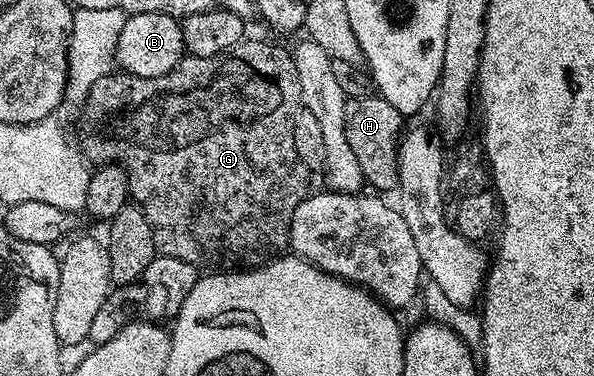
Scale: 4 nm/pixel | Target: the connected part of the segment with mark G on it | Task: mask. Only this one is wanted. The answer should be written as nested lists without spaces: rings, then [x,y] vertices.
[[[245,38],[241,40],[239,44],[234,45],[230,50],[219,52],[217,56],[211,56],[210,58],[202,58],[201,56],[194,56],[191,54],[185,55],[184,59],[178,62],[178,66],[174,66],[174,70],[170,70],[158,78],[142,78],[141,76],[129,76],[127,74],[113,74],[106,78],[102,78],[96,82],[90,90],[90,94],[84,103],[78,120],[79,124],[81,123],[81,134],[88,139],[88,148],[86,147],[87,155],[91,157],[93,161],[96,159],[96,162],[99,162],[100,164],[120,164],[126,170],[126,174],[128,175],[129,197],[131,197],[131,199],[135,201],[135,203],[146,214],[146,218],[154,230],[154,246],[159,255],[169,256],[170,258],[182,258],[182,262],[190,262],[204,270],[247,270],[250,268],[258,268],[260,265],[268,263],[269,260],[276,259],[277,256],[281,255],[281,253],[289,247],[291,219],[294,216],[294,210],[298,209],[298,204],[302,202],[310,192],[310,188],[308,188],[308,176],[310,176],[310,170],[301,162],[300,155],[296,149],[296,126],[298,123],[298,117],[296,117],[296,115],[298,115],[299,112],[302,112],[300,83],[298,82],[298,70],[292,61],[291,51],[289,51],[287,47],[285,49],[279,48],[276,44],[263,44],[260,40]]]

